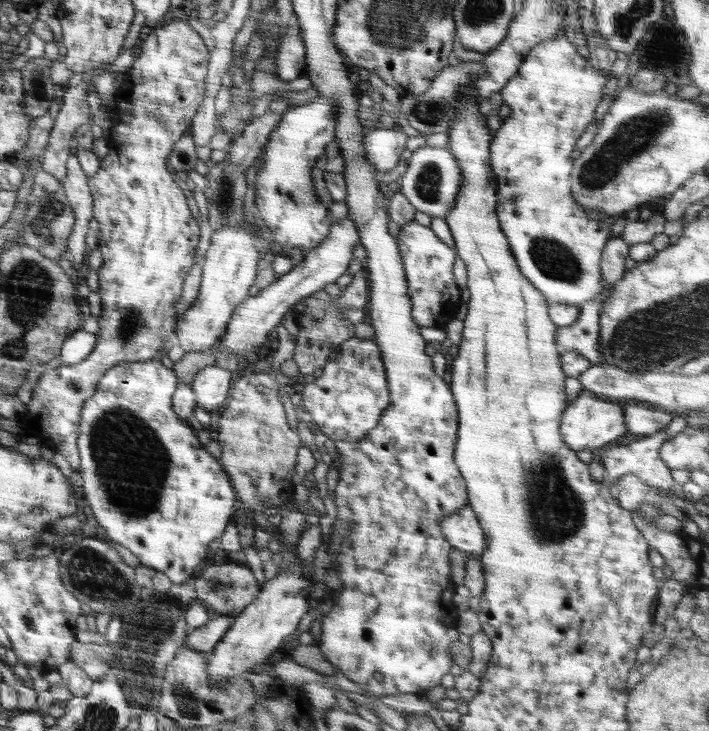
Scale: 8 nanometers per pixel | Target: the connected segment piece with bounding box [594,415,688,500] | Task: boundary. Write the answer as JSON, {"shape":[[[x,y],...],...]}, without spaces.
{"shape":[[[676,415],[666,429],[652,435],[646,435],[631,444],[614,446],[606,450],[601,447],[594,452],[594,458],[604,466],[604,476],[608,483],[616,482],[616,480],[620,480],[625,475],[634,476],[646,481],[646,485],[660,489],[660,491],[675,491],[678,498],[683,500],[685,498],[682,491],[683,486],[676,484],[674,479],[672,479],[672,475],[670,475],[671,468],[668,468],[668,465],[660,459],[659,450],[664,441],[676,436],[678,432],[682,432],[686,425],[688,425],[686,418]]]}

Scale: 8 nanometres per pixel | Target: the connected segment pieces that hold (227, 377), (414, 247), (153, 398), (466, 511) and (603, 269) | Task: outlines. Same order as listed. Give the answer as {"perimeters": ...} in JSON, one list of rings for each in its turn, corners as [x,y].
{"perimeters":[[[[205,366],[194,377],[191,384],[192,391],[196,393],[196,406],[209,412],[224,406],[235,377],[237,377],[236,374],[228,369]]],[[[415,220],[401,227],[396,240],[406,274],[414,324],[446,329],[446,324],[457,317],[462,303],[460,289],[453,275],[457,252],[440,240],[429,226],[422,226]]],[[[158,359],[121,362],[107,370],[98,381],[94,395],[84,401],[84,405],[82,405],[80,432],[77,440],[80,458],[77,479],[79,493],[90,504],[94,513],[94,521],[98,522],[112,542],[134,553],[142,565],[164,573],[174,585],[182,585],[193,578],[204,566],[205,558],[210,550],[210,542],[222,537],[226,526],[233,520],[238,501],[230,477],[222,468],[219,458],[200,445],[198,435],[194,435],[194,429],[190,427],[188,420],[182,419],[180,415],[174,413],[172,398],[177,384],[177,376],[173,369],[166,368]]],[[[468,504],[442,517],[438,527],[448,544],[467,554],[480,555],[486,549],[483,529]]],[[[620,236],[606,242],[600,260],[600,273],[606,287],[613,288],[614,283],[624,276],[627,270],[624,260],[629,256],[629,248],[630,243],[624,242]]]]}

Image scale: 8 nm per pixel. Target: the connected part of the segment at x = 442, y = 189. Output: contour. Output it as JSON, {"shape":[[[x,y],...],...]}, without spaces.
{"shape":[[[426,145],[415,149],[407,163],[400,186],[402,194],[417,211],[432,215],[432,218],[446,218],[454,207],[458,189],[462,189],[461,171],[450,150]]]}

